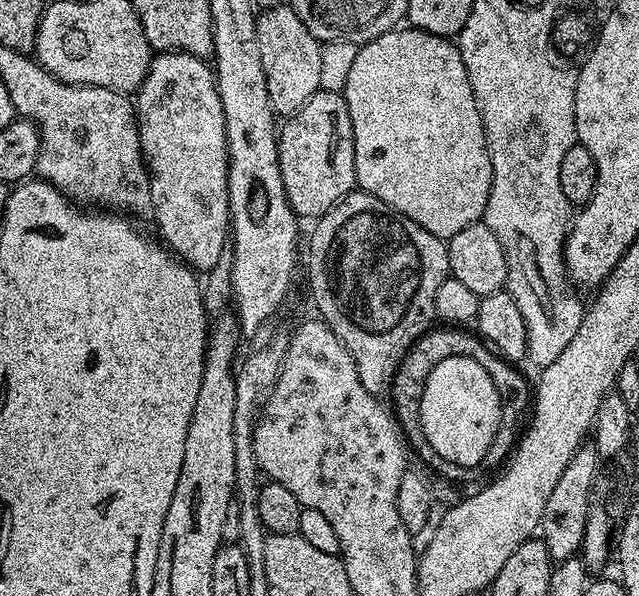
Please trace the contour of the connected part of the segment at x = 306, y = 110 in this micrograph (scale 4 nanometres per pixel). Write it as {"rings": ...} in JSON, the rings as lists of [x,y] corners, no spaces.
{"rings":[[[316,92],[307,102],[307,106],[303,106],[303,110],[288,117],[277,133],[277,157],[287,202],[298,218],[326,216],[348,192],[354,191],[357,184],[355,138],[351,126],[351,110],[347,110],[344,95],[339,92]]]}

